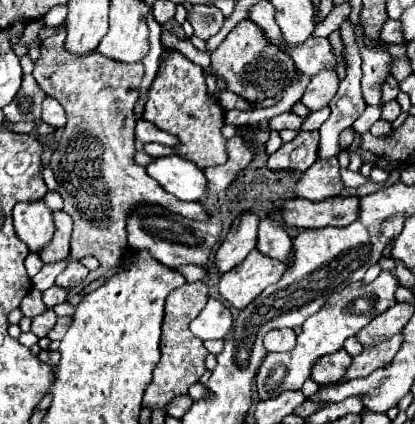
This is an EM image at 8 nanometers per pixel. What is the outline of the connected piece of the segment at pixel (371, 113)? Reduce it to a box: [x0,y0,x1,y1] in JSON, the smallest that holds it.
[353,106,381,134]

